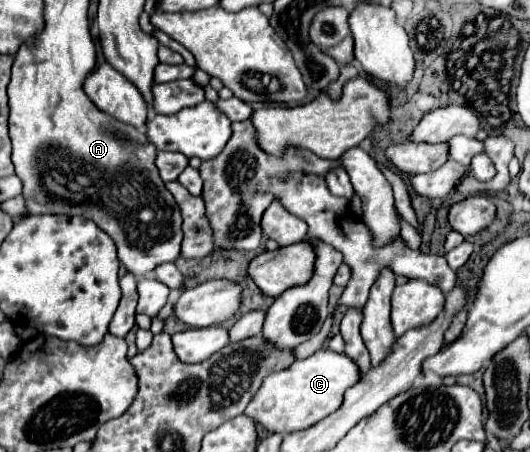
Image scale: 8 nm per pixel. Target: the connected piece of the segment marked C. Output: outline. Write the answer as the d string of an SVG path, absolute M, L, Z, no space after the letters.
M319 350L313 356L305 360L295 360L289 368L265 378L263 386L247 406L245 414L261 422L263 428L273 434L305 430L335 412L343 402L345 390L357 384L359 380L359 366L355 366L351 358L333 350Z

